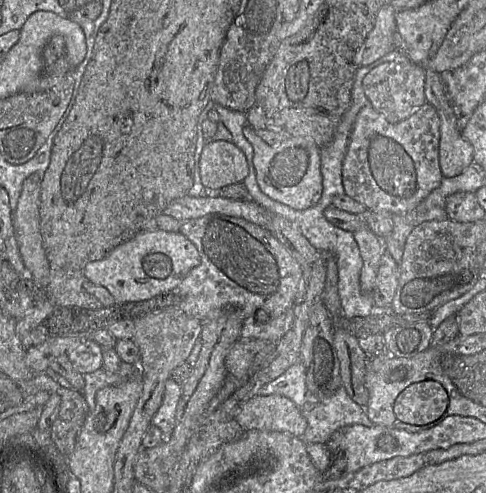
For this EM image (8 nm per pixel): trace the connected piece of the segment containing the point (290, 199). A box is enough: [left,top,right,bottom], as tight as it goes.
[243,125,322,210]

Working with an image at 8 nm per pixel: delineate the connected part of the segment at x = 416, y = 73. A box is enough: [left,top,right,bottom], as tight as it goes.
[363,60,426,123]

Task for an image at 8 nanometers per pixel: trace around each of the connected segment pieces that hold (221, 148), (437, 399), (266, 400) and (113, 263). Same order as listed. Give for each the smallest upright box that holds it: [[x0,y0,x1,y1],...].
[[200,142,249,193],[393,380,449,426],[237,394,307,437],[84,231,200,303]]

